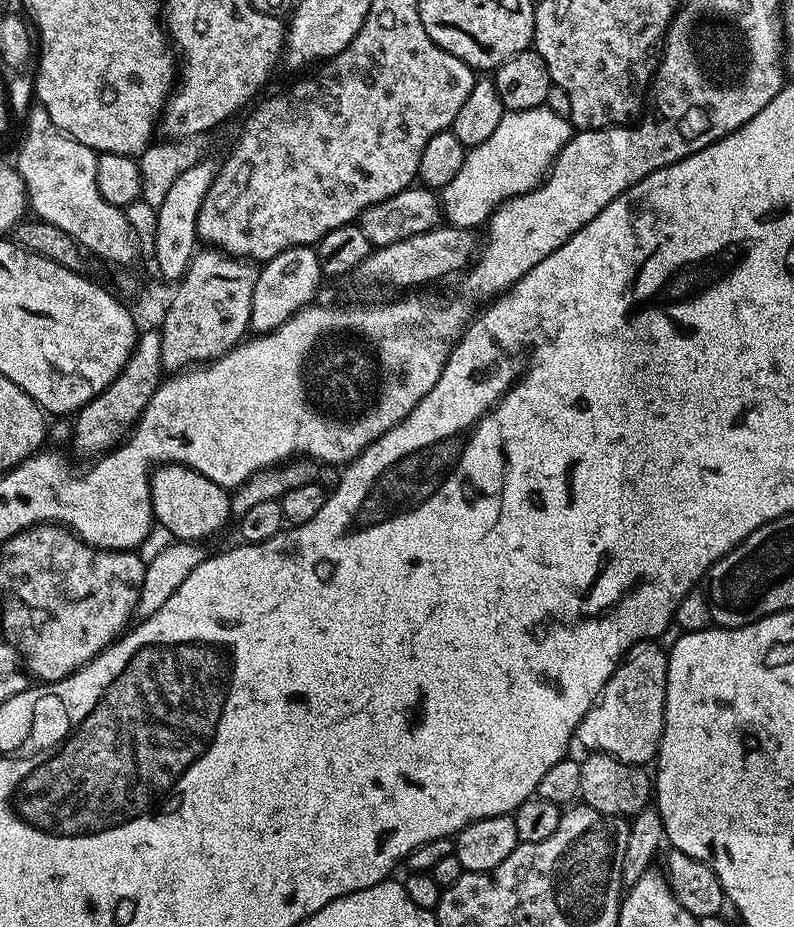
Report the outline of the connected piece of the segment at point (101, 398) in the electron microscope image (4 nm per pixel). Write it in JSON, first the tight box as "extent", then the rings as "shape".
{"extent":[70,331,165,458],"shape":[[[141,331],[136,337],[136,348],[130,354],[126,366],[122,366],[118,378],[114,378],[114,382],[110,382],[110,386],[106,386],[106,390],[102,390],[102,394],[98,394],[85,408],[75,413],[74,427],[70,437],[71,443],[74,442],[82,451],[89,452],[89,457],[92,458],[99,457],[101,454],[109,451],[113,446],[119,445],[124,437],[135,428],[136,421],[139,420],[142,410],[146,410],[146,406],[150,402],[154,390],[158,390],[161,379],[165,375],[164,367],[160,361],[161,358],[162,338],[160,337],[159,331]]]}

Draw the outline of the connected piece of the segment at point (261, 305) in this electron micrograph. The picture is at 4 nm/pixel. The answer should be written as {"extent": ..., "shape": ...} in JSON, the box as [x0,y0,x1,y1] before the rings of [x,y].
{"extent":[250,246,322,334],"shape":[[[294,246],[290,250],[282,250],[282,254],[278,254],[274,258],[263,261],[258,274],[258,282],[254,282],[254,298],[250,306],[251,331],[256,334],[273,332],[278,326],[282,326],[282,322],[290,319],[298,309],[307,308],[317,299],[316,291],[320,288],[320,280],[322,281],[322,273],[315,247]]]}

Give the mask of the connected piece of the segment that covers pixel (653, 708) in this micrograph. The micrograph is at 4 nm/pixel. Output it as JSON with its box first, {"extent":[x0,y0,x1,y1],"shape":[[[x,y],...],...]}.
{"extent":[574,640,668,766],"shape":[[[643,640],[638,642],[626,653],[620,665],[614,670],[614,674],[606,682],[606,686],[600,691],[600,697],[596,699],[592,709],[582,718],[582,722],[576,728],[574,737],[577,745],[588,748],[589,753],[604,752],[607,756],[618,758],[627,764],[641,766],[655,761],[656,751],[660,748],[660,739],[664,729],[664,711],[666,710],[666,670],[668,669],[668,654],[662,647],[659,648],[656,640]]]}

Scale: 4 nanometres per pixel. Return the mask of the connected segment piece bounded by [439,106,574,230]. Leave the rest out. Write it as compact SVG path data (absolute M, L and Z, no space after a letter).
M546 106L505 111L494 134L490 134L486 142L465 151L462 170L458 170L458 174L454 174L439 193L443 219L459 228L479 229L479 224L481 227L498 205L515 196L533 192L544 183L556 155L573 134L571 119L554 114L554 110Z

